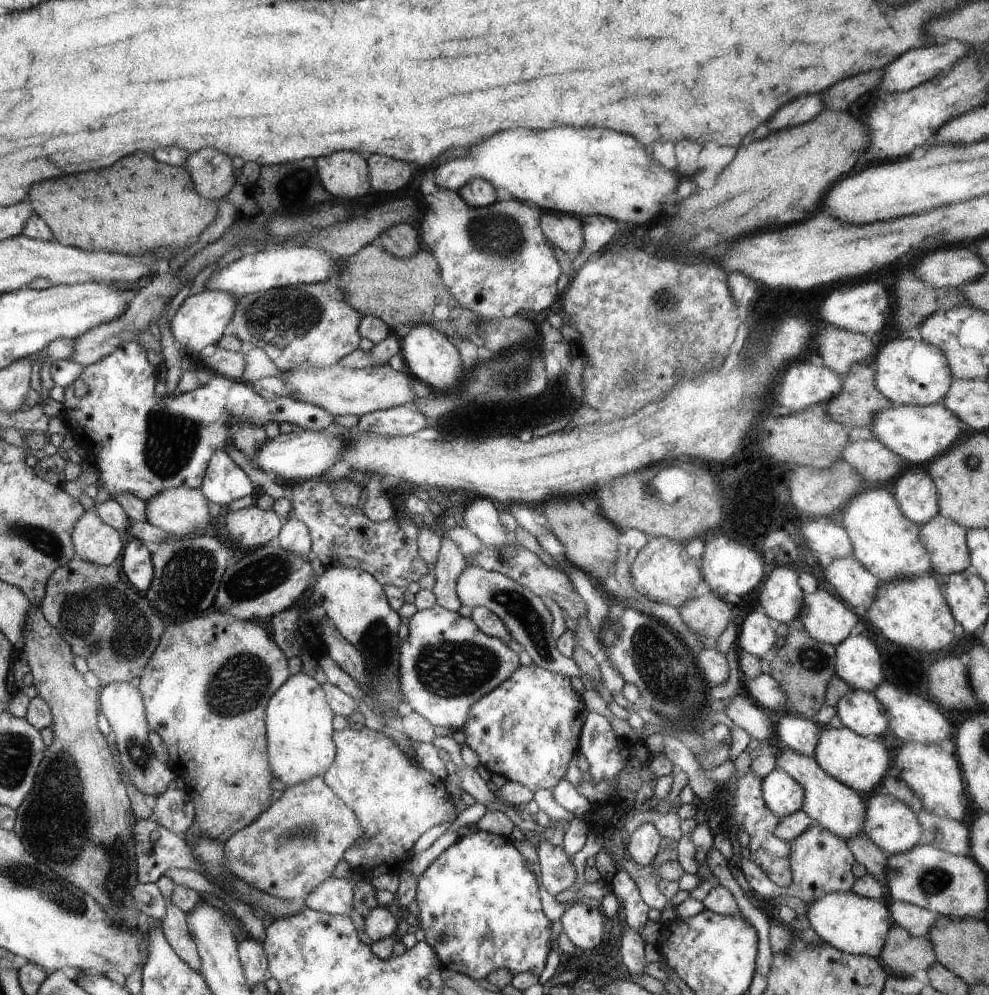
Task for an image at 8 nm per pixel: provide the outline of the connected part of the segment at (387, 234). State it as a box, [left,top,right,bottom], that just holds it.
[379,225,423,259]

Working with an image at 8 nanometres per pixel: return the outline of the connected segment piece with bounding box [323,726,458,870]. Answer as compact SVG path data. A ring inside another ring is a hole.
M348 726L338 731L338 760L334 760L323 777L329 787L353 809L362 824L363 836L358 840L358 844L345 852L346 862L352 870L360 870L364 866L372 866L372 868L396 866L396 870L404 870L402 866L414 854L412 847L418 838L433 826L454 822L458 816L452 804L452 796L446 792L444 782L440 784L440 778L436 778L434 774L418 766L416 759L410 759L410 766L408 766L408 758L400 752L396 744L392 746L390 737L368 727L354 730Z

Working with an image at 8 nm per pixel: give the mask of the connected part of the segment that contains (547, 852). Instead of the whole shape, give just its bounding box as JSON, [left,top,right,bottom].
[532,825,576,895]

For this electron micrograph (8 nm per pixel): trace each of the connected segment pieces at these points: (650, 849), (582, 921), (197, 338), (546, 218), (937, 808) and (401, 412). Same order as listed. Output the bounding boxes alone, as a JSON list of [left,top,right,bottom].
[[624,824,662,867],[560,903,610,952],[171,289,239,356],[539,210,584,255],[894,741,970,820],[356,403,428,437]]

